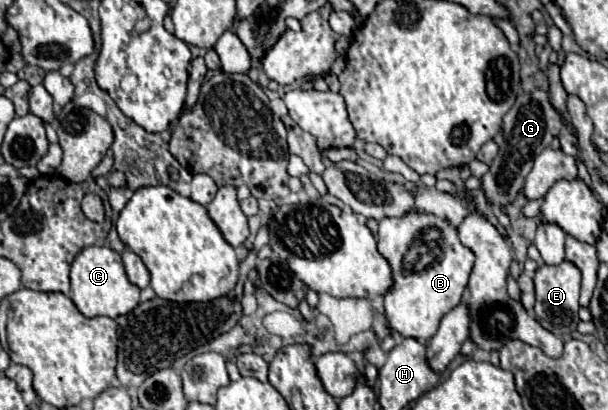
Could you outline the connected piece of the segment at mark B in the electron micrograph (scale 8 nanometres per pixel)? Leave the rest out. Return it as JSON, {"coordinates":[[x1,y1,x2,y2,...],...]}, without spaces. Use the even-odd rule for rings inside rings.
{"coordinates":[[410,211,406,217,382,219,376,241,380,255,392,267,394,279,392,287,384,293,388,329,402,337,428,343,438,331,440,319,462,299,474,265,472,251,460,243,458,233,450,223,422,211],[416,239,420,239,422,247,414,245]]}

